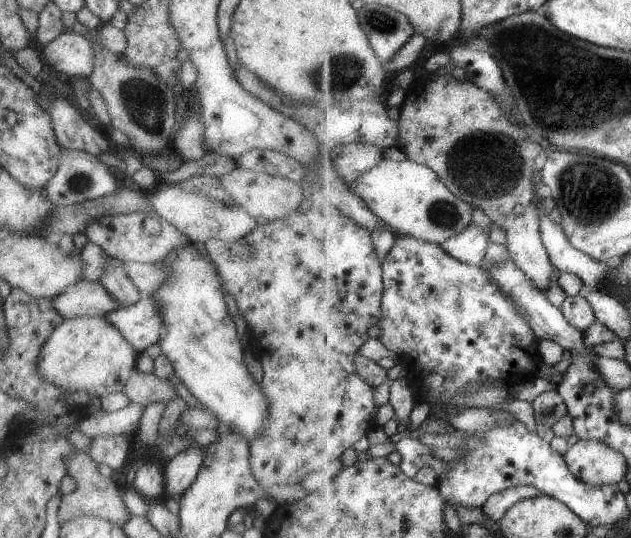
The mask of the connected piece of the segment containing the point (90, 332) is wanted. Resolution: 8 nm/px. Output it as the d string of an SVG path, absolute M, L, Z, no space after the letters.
M83 316L60 323L43 344L37 371L62 391L84 391L100 397L121 392L136 369L139 352L118 327L104 317Z

